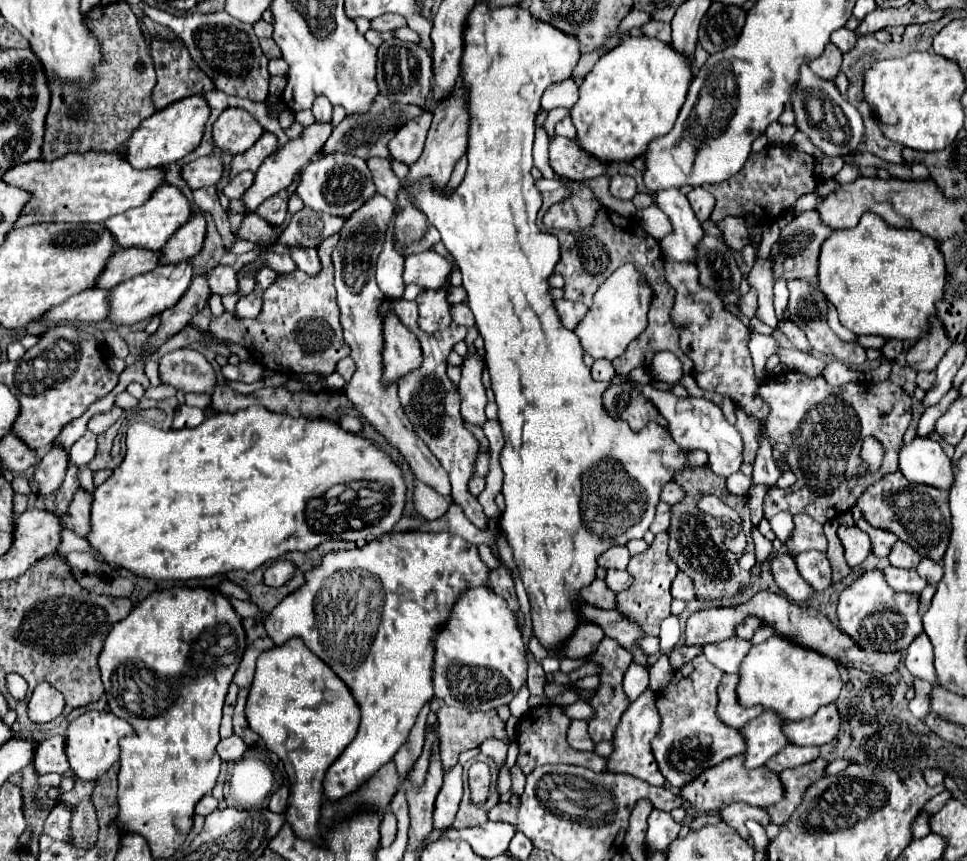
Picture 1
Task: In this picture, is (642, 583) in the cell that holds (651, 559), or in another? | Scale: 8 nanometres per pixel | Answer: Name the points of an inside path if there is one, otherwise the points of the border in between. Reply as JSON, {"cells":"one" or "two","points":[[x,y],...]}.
{"cells":"one","points":[[645,571]]}

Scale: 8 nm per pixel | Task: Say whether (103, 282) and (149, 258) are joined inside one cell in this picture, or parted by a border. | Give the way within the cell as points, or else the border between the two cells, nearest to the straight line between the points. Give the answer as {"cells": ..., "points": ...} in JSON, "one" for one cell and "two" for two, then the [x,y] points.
{"cells":"one","points":[[126,267]]}

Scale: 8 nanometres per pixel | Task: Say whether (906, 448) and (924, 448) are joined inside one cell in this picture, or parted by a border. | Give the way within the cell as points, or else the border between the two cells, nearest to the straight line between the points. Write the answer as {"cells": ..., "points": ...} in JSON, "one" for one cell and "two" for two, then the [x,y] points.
{"cells":"one","points":[[915,449]]}

